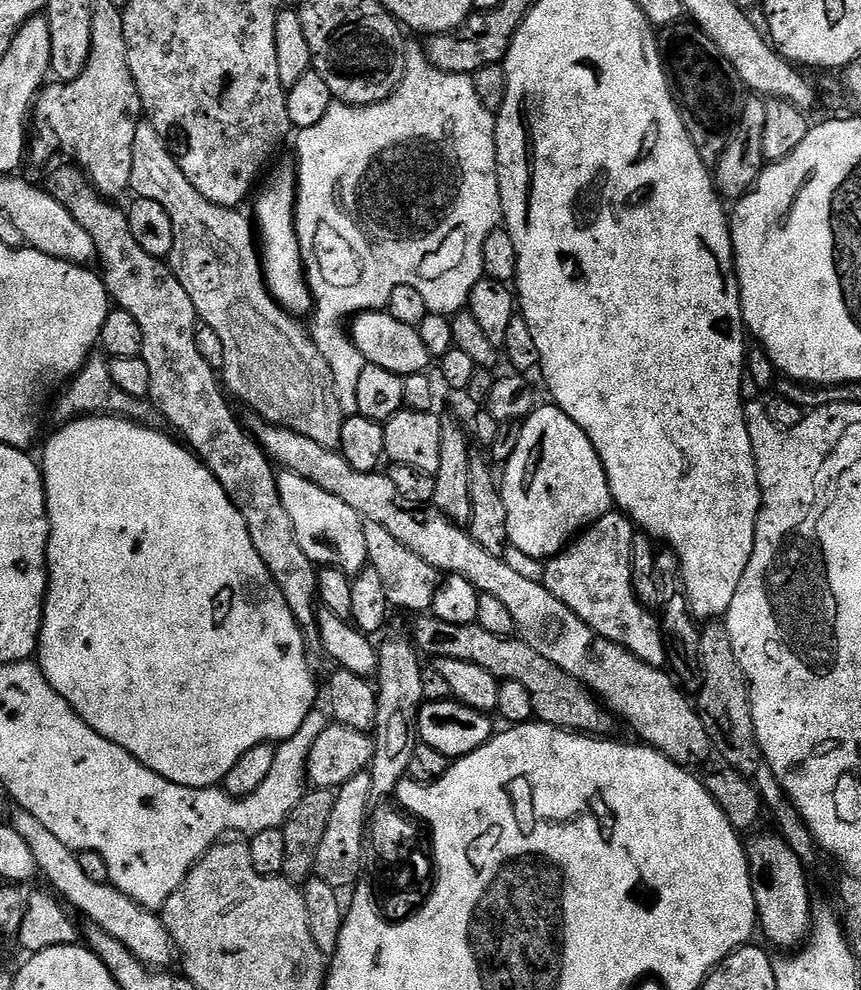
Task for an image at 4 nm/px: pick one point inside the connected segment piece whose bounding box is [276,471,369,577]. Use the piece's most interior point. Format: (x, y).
(333, 536)

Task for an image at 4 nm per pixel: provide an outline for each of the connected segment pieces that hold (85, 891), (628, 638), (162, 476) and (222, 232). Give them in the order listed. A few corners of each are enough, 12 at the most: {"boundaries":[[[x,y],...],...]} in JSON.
{"boundaries":[[[34,814],[10,826],[69,909],[153,970],[177,959],[153,909],[92,881]],[[609,510],[542,583],[602,638],[664,668],[655,611],[630,582],[634,525]],[[179,439],[48,440],[38,663],[223,785],[316,707],[309,645]],[[154,126],[131,191],[174,222],[172,272],[222,338],[227,391],[339,449],[311,331],[264,281],[243,211],[212,204]]]}

